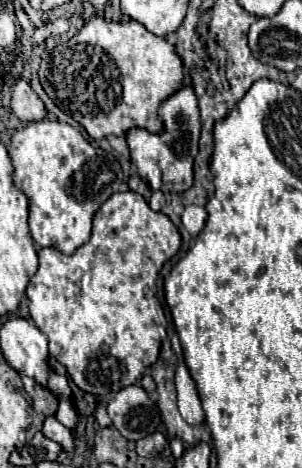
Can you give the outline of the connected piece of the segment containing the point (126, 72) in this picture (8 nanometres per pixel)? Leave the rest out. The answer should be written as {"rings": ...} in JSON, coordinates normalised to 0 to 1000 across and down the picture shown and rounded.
{"rings":[[[305,36],[272,62],[225,88],[192,92],[132,139],[132,177],[159,207],[225,246],[238,246],[305,297],[344,297],[358,288],[417,288],[437,271],[470,271],[497,284],[536,284],[543,267],[523,250],[523,229],[609,182],[603,122],[583,113],[556,83],[503,75],[470,49],[351,45],[344,36]]]}

